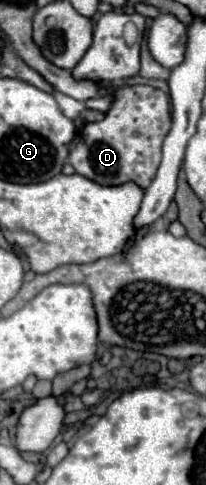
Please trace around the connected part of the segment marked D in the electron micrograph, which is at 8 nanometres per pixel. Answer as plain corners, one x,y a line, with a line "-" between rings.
132,85
124,87
118,93
114,93
116,101
112,103
106,119
88,123
82,131
80,143
70,151
68,163
74,167
74,171
98,185
106,187
118,187
124,183
134,181
140,189
146,189
150,181
156,175
156,169
160,165
160,151
162,151
162,141
166,133
170,131
170,99
164,91
150,87
150,85

